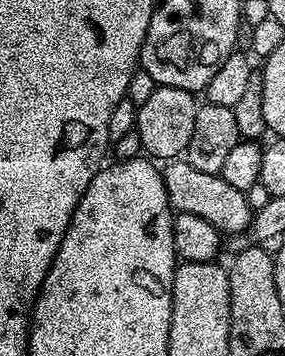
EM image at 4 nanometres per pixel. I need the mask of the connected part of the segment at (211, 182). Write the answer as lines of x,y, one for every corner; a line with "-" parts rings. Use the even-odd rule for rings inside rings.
171,160
162,167
165,192
171,201
172,211
188,214
189,216
201,216
201,220
209,220
220,232
220,235
244,234
251,228
253,209
249,204
246,193
233,184
229,184
220,174
209,172
197,172
185,160

